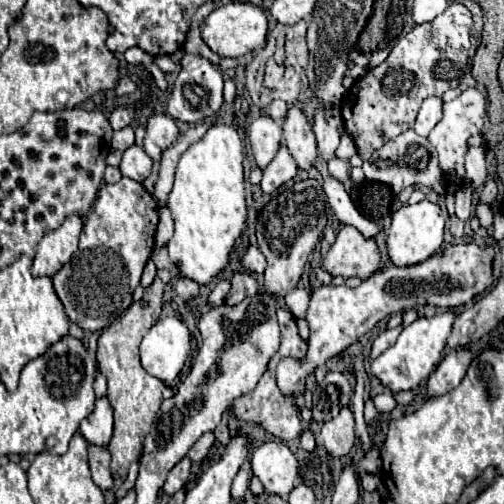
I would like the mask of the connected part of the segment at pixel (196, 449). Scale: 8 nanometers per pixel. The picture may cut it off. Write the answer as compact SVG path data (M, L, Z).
M213 432L203 434L203 436L191 446L191 450L189 450L189 454L187 454L187 456L191 458L191 462L201 462L201 460L209 454L213 442L215 442L215 434L213 434Z

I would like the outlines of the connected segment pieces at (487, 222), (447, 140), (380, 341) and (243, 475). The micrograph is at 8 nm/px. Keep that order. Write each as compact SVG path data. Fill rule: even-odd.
M477 202L477 206L475 206L475 214L477 214L479 222L481 222L485 228L491 228L491 224L493 224L493 212L491 212L489 206Z
M467 88L455 100L443 102L443 118L437 122L437 126L429 134L429 142L435 146L435 150L439 154L439 162L441 162L441 170L445 172L445 178L449 182L457 184L457 186L463 184L463 176L465 176L463 158L469 150L467 138L473 136L473 134L479 134L483 130L485 118L487 118L487 98L485 98L485 94L479 92L477 88Z
M397 326L397 328L393 328L393 330L385 330L385 332L381 332L381 334L373 340L373 346L371 346L371 354L369 354L369 358L375 360L383 350L387 350L389 346L393 346L395 340L397 340L397 336L401 334L401 330L403 330L403 326Z
M243 466L237 476L233 478L233 484L231 484L231 496L233 498L243 498L247 488L249 488L249 480L251 480L251 472L247 466Z

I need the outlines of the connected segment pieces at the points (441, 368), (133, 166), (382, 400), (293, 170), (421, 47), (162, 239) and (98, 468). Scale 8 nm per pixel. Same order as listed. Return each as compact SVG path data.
M453 350L451 354L447 354L441 360L441 364L435 368L435 372L429 376L425 396L435 398L435 396L443 396L443 394L451 392L453 388L457 388L465 376L467 366L473 360L473 356L475 354L471 350Z
M133 144L131 148L127 148L123 152L123 160L121 160L121 172L123 176L135 180L135 182L143 182L149 174L151 174L151 166L153 160L145 154L145 150L137 144Z
M377 394L375 398L373 398L373 404L375 404L375 408L383 414L383 412L391 412L395 406L397 406L397 402L395 402L395 398L391 396L391 394Z
M281 144L277 156L271 160L271 164L263 170L263 180L261 180L261 188L263 192L273 192L279 186L283 186L287 180L291 180L297 174L297 164L293 160L293 156L287 152L287 146Z
M451 2L433 22L415 26L397 40L385 62L355 80L343 98L341 114L343 124L347 122L347 134L353 138L363 160L369 160L373 150L381 148L387 140L413 128L421 102L429 94L443 96L445 90L459 86L469 60L469 30L471 12L461 2Z
M167 206L159 208L159 226L155 232L155 248L165 246L173 236L173 220L171 220L171 212Z
M89 444L89 466L91 466L91 474L95 484L101 490L111 490L113 488L113 478L109 472L109 450L105 446L93 446Z

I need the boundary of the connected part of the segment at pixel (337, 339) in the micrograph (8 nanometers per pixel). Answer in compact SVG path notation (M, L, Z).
M457 242L439 250L431 258L415 264L415 266L385 266L375 272L371 278L363 280L359 288L347 286L321 286L313 290L311 304L307 308L309 322L309 350L305 358L283 358L277 364L277 386L283 396L295 396L305 388L305 380L313 374L313 370L325 364L329 358L337 356L351 344L355 344L363 334L375 328L379 320L387 314L399 314L403 310L413 310L425 306L431 296L431 306L437 308L455 308L471 302L477 294L485 292L493 284L493 248L481 248L475 242Z

